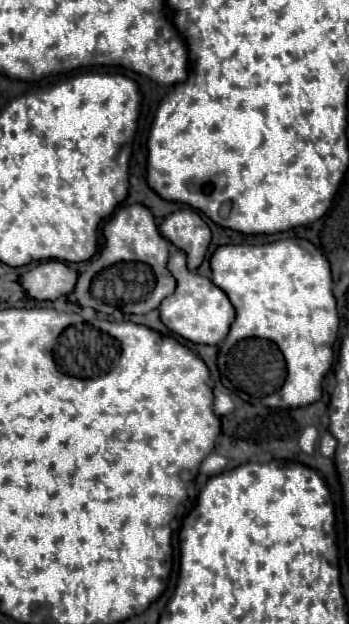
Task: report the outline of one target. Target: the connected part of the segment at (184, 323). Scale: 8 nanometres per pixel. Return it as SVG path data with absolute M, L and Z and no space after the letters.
M181 250L171 252L167 268L173 274L173 278L177 280L177 288L159 306L161 322L171 332L175 332L177 336L181 336L193 344L211 344L211 346L219 344L227 336L229 326L235 318L235 310L233 310L233 304L229 302L227 294L221 288L217 288L209 278L189 272L185 266L185 254Z

